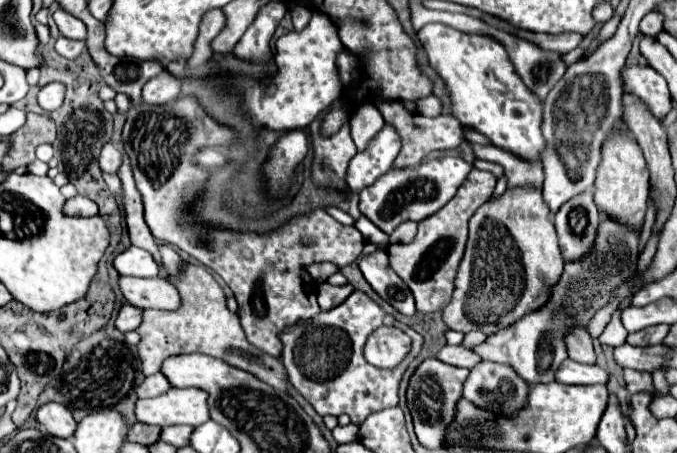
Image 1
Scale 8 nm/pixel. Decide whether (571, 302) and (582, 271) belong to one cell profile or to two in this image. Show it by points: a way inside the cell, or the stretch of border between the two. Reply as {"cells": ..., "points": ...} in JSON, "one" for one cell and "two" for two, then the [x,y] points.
{"cells":"one","points":[[574,286]]}

